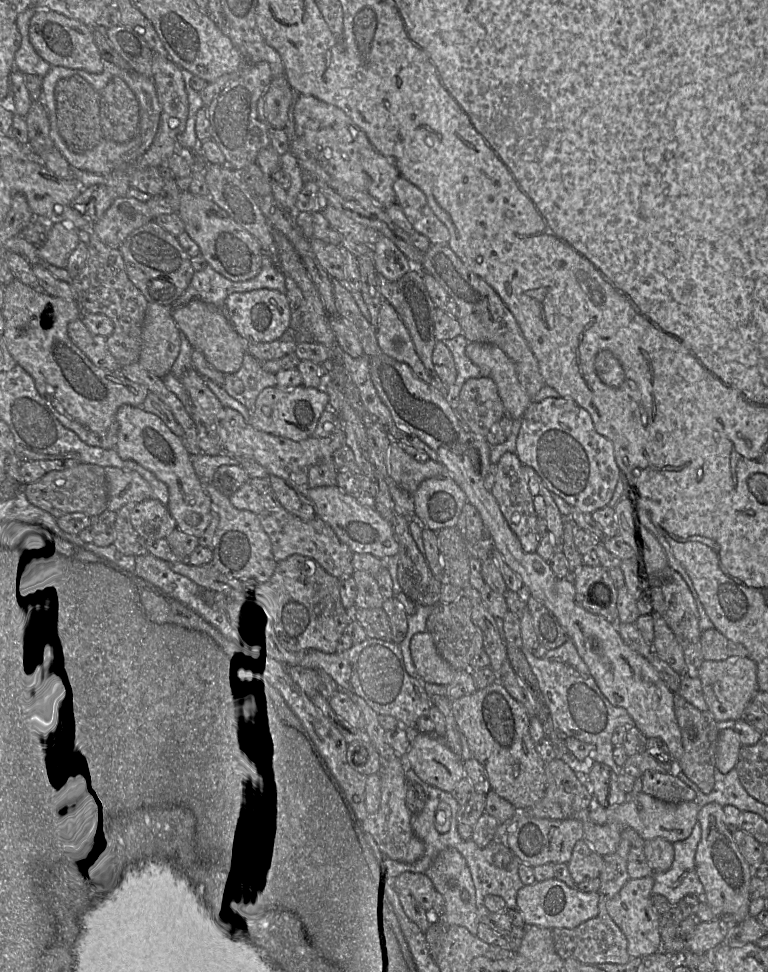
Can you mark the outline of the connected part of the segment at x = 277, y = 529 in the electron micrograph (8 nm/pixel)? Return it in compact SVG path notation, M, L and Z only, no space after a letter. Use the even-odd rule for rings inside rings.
M282 507L263 510L258 514L258 518L271 540L272 553L277 562L292 555L302 555L318 563L326 572L337 579L352 576L354 572L352 565L353 551L321 519L315 518L304 521L288 513Z

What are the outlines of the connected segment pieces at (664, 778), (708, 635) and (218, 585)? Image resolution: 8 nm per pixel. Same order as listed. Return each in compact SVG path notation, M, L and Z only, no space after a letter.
M646 771L642 776L641 792L667 803L694 801L696 793L681 779L680 772Z
M716 628L702 631L701 646L704 660L722 661L730 657L748 657L747 649L725 637Z
M186 561L170 564L170 568L178 574L181 574L200 588L214 590L223 593L231 600L238 603L241 609L251 611L256 619L257 633L266 634L265 628L261 625L253 611L253 599L247 598L242 592L242 581L226 576L215 569L211 564L202 566L193 566Z

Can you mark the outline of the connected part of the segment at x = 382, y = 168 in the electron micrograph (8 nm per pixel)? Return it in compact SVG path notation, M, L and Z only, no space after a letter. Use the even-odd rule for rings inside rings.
M364 149L362 165L371 179L368 194L374 202L384 209L396 203L393 184L400 173L395 160L381 155L375 149Z

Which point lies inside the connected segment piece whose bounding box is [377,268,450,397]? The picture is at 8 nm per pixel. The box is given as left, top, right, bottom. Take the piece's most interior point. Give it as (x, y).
(409, 297)

